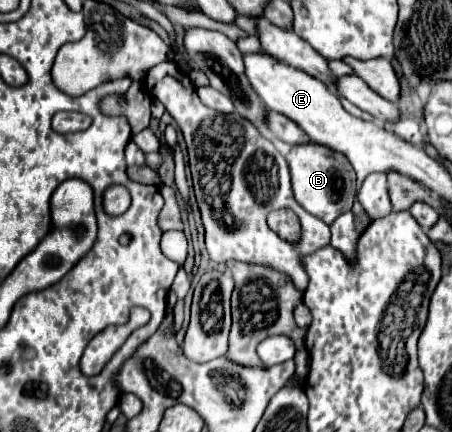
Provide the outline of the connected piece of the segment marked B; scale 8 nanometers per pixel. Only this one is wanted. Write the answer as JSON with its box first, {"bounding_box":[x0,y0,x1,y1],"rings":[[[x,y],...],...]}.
{"bounding_box":[286,144,356,224],"rings":[[[302,144],[294,146],[286,160],[292,174],[294,196],[304,210],[308,210],[326,224],[332,224],[340,214],[350,210],[356,196],[356,174],[354,170],[350,170],[350,162],[346,162],[342,154],[326,146]]]}

